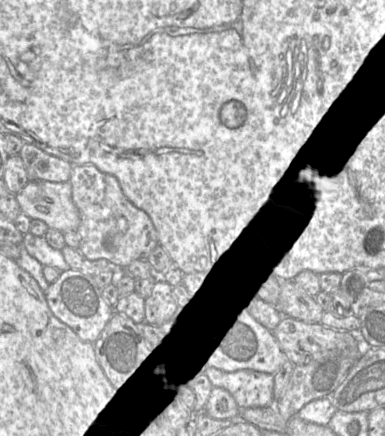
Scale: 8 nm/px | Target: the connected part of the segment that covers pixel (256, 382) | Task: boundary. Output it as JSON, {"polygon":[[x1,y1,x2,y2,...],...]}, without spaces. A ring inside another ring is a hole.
{"polygon":[[199,369,196,377,207,389,222,388,228,391,240,409,273,404,273,374,249,369,228,373]]}

